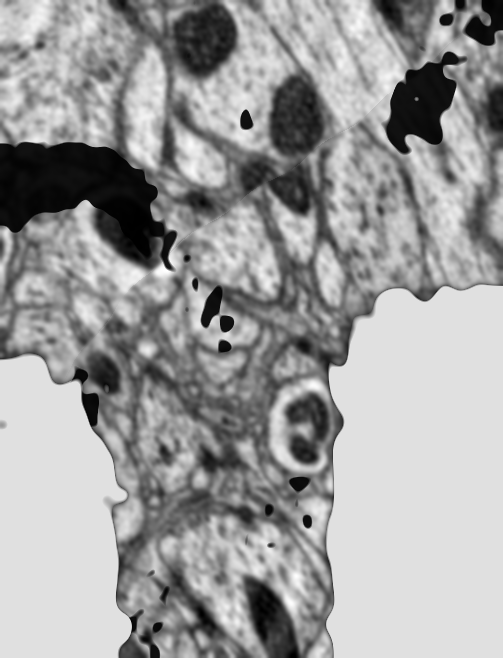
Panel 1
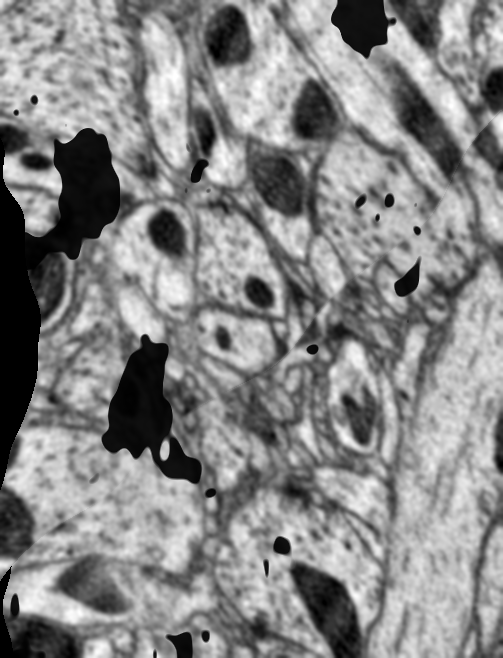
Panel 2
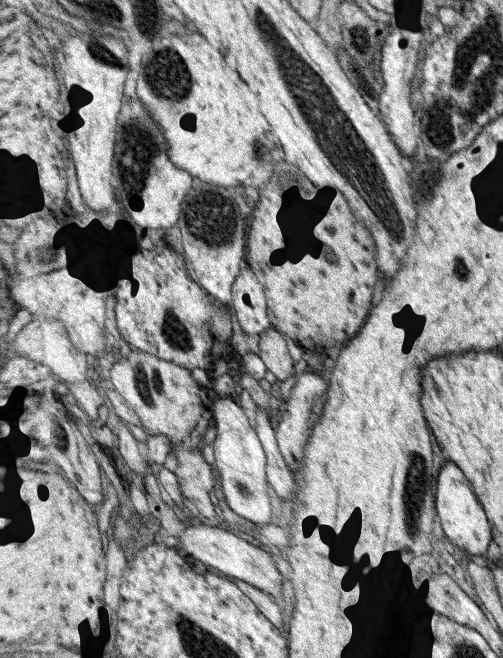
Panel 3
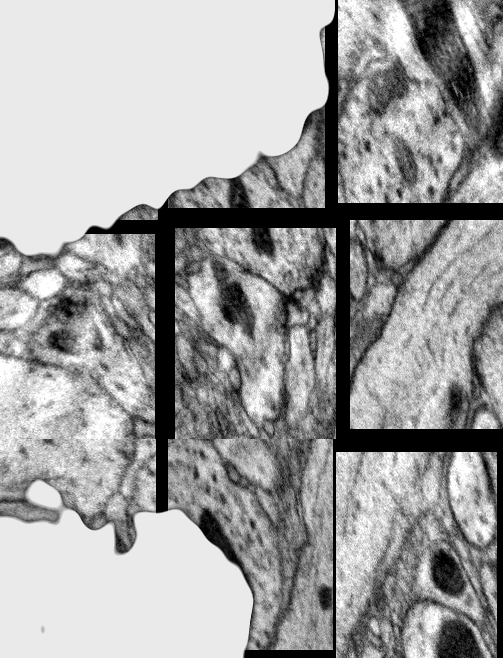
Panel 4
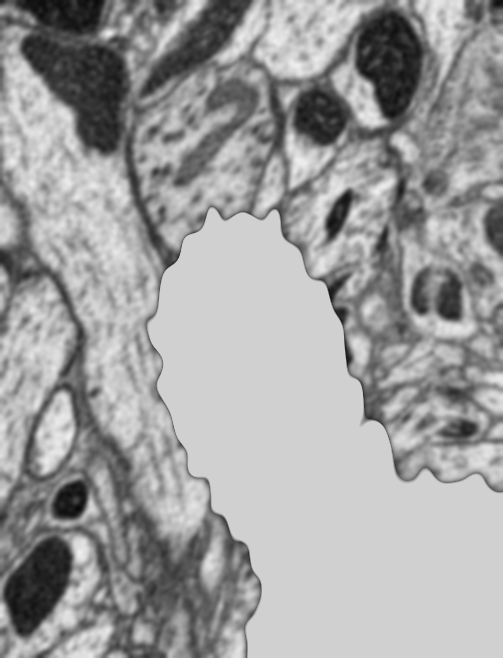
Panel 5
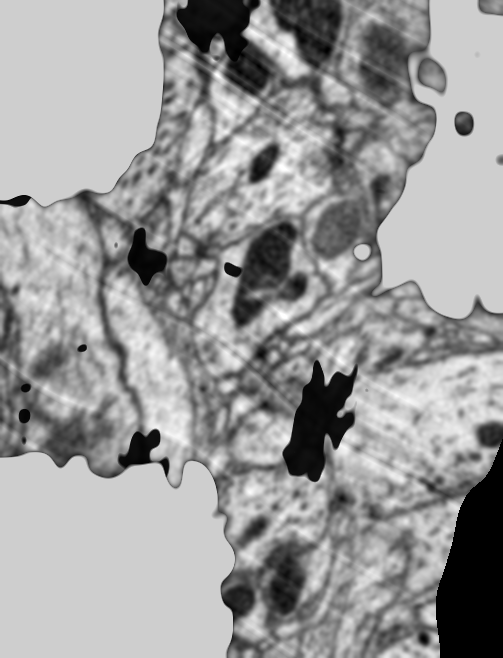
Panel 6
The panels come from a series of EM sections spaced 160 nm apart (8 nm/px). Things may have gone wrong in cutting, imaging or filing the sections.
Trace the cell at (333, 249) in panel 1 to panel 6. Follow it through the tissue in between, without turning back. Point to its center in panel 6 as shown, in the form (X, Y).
(192, 149)

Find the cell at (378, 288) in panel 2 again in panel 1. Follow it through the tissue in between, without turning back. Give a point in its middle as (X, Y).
(357, 308)

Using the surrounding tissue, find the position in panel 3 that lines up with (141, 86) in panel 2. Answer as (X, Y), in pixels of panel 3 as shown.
(80, 144)

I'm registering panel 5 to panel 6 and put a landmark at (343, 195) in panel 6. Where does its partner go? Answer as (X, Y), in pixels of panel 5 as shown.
(393, 270)

